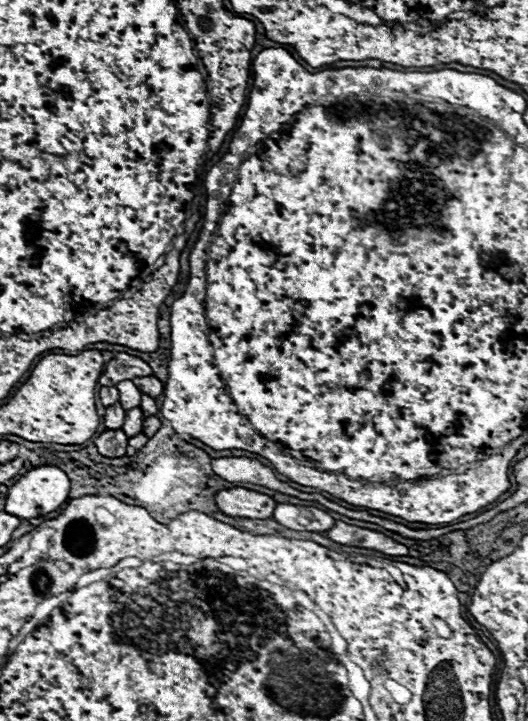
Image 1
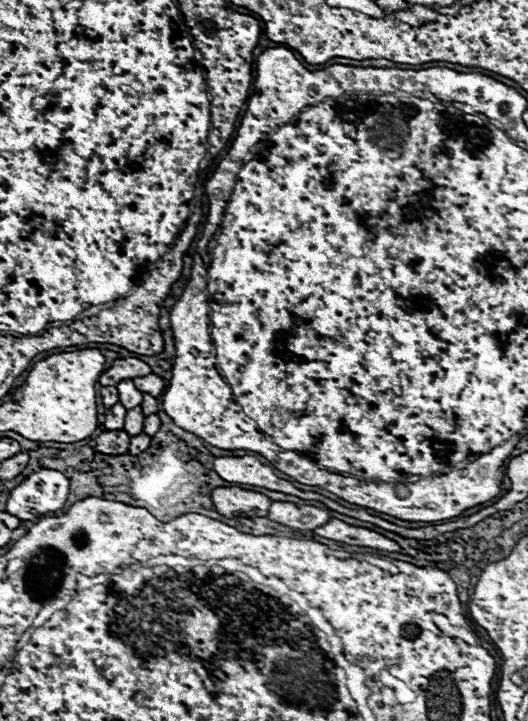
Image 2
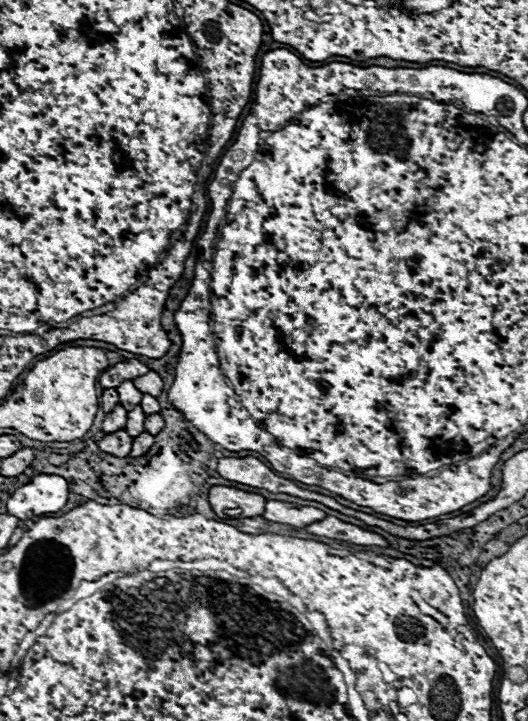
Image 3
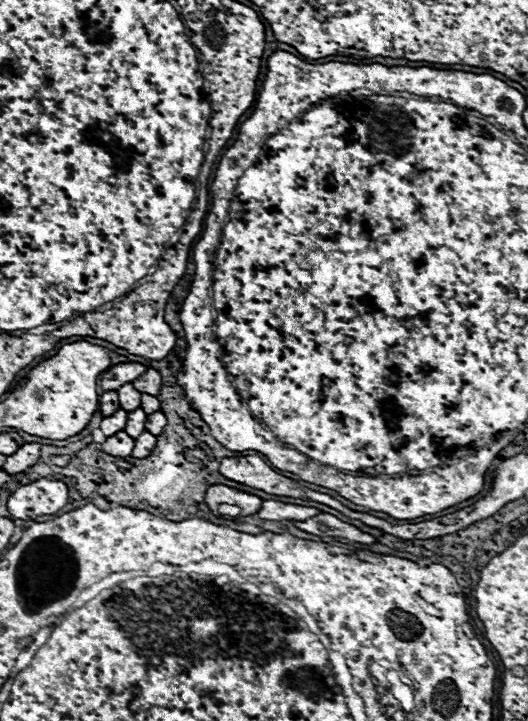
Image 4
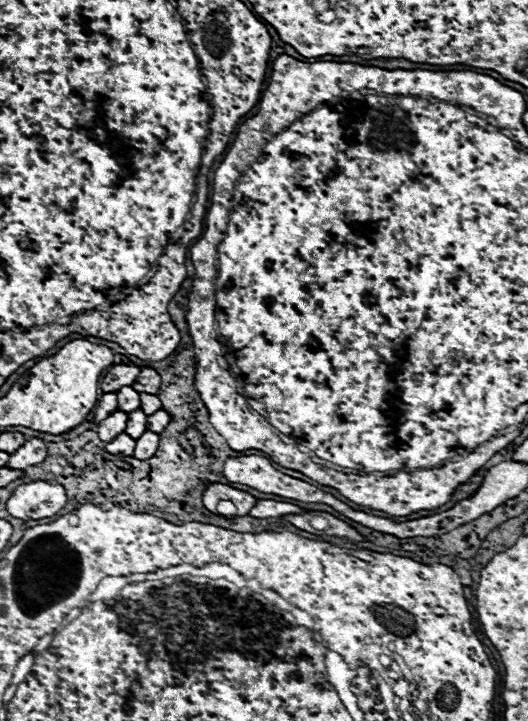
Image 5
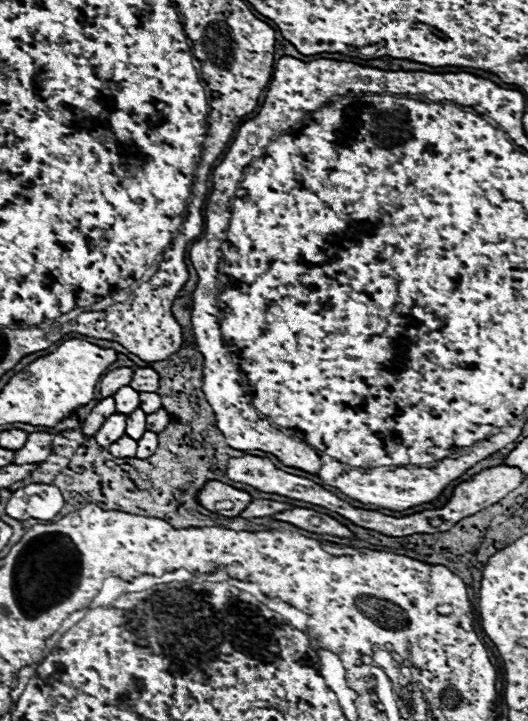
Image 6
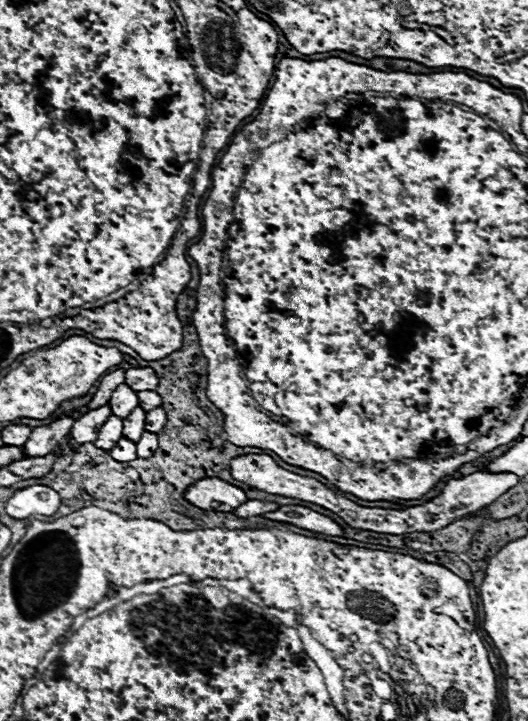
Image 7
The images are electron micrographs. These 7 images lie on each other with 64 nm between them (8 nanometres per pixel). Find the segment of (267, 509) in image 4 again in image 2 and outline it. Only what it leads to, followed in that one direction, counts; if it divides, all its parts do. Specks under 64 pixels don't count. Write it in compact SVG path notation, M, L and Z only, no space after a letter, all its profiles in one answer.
M272 502L266 518L278 524L290 526L292 530L314 530L316 526L322 526L328 522L328 514L324 510L314 506L300 508L290 502Z

